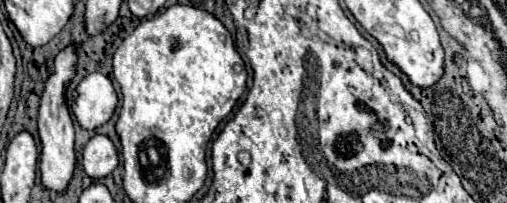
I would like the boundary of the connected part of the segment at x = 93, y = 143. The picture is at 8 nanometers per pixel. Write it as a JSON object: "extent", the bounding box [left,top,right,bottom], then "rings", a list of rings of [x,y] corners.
{"extent":[83,135,119,179],"rings":[[[95,135],[89,139],[83,151],[83,169],[91,179],[103,179],[113,173],[113,169],[119,165],[117,149],[113,147],[111,139],[105,135]]]}

